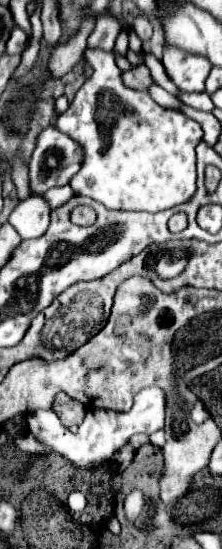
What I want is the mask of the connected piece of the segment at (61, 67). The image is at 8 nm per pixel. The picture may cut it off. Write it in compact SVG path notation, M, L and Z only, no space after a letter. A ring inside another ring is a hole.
M89 18L89 20L83 24L81 32L79 32L73 40L69 40L69 44L61 46L59 50L55 50L53 60L51 60L51 62L47 64L47 68L45 68L51 76L63 76L63 74L67 74L67 72L77 64L77 60L81 58L81 54L83 54L83 50L85 50L85 46L87 46L87 34L91 32L93 26L95 26L95 20Z

